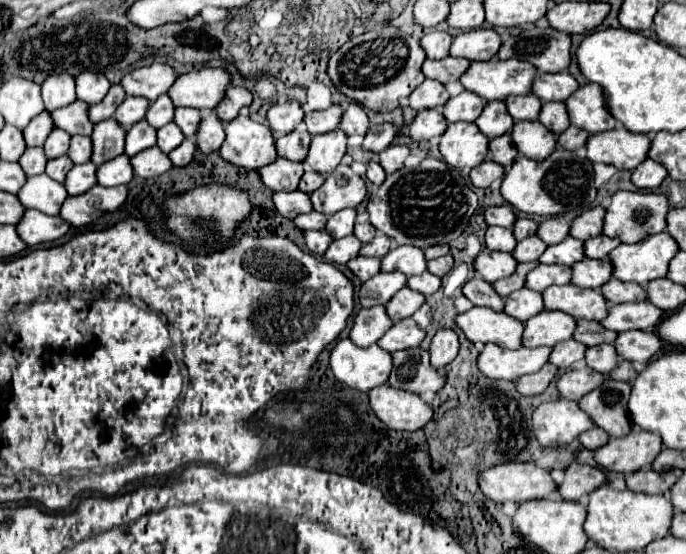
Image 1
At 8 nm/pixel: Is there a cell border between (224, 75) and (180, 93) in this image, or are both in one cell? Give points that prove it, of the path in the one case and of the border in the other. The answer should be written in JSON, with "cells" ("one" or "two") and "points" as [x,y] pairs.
{"cells":"one","points":[[202,87]]}

